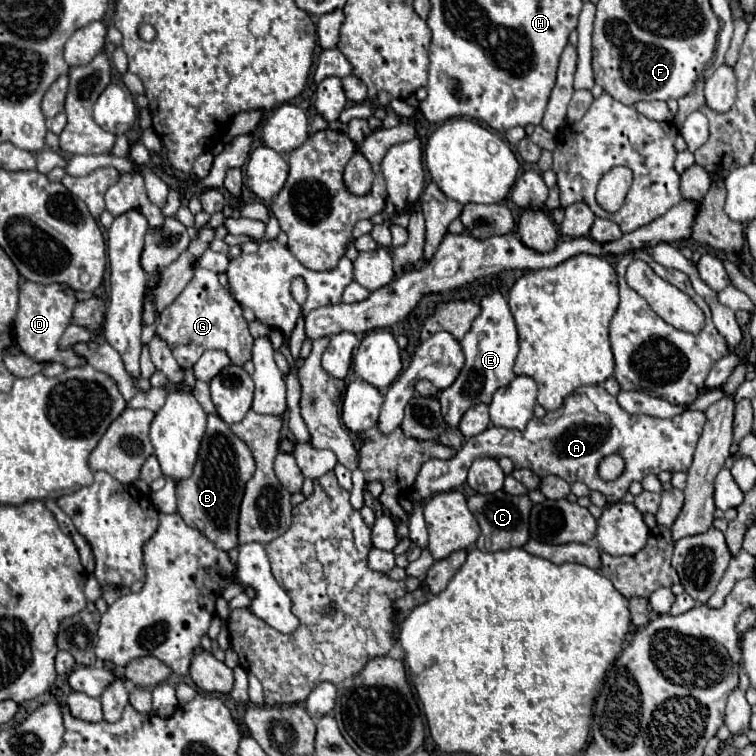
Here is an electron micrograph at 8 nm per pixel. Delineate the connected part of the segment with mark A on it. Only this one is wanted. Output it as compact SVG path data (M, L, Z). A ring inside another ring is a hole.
M582 386L578 394L588 396L596 406L598 414L548 414L544 420L532 418L526 430L508 430L498 426L488 426L478 436L466 440L466 444L450 460L428 460L414 482L414 500L428 500L430 494L440 494L458 488L466 482L468 466L478 458L510 458L516 468L528 468L536 476L546 478L550 474L564 478L568 484L584 482L590 490L602 492L610 504L618 502L626 492L630 482L642 480L648 474L668 472L686 472L694 458L696 442L702 434L706 416L704 412L684 412L676 418L652 418L644 414L624 412L616 398L610 396L602 386ZM618 454L624 460L624 472L612 482L604 482L598 476L598 464L606 458Z

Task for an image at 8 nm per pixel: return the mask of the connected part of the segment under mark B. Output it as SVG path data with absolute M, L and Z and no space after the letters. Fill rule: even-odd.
M216 414L208 416L206 436L200 446L200 454L190 478L176 486L178 514L190 526L202 532L208 540L214 542L218 550L232 550L238 546L238 510L244 496L244 486L254 474L254 458L232 434L230 426Z

